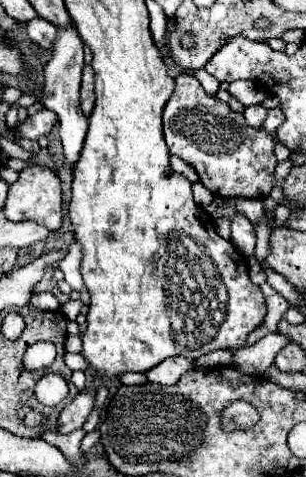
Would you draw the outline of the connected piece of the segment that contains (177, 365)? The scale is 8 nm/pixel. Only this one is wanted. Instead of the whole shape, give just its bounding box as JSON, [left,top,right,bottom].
[145,356,195,384]

